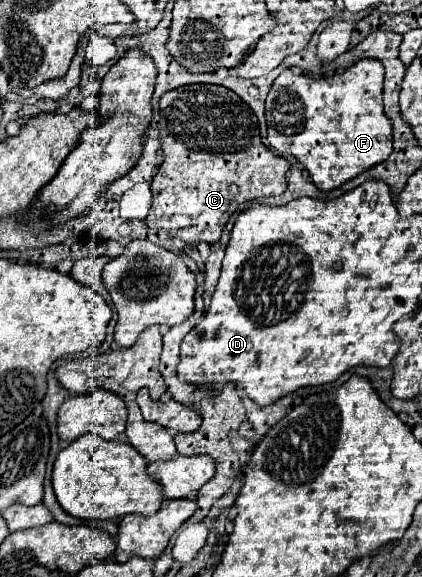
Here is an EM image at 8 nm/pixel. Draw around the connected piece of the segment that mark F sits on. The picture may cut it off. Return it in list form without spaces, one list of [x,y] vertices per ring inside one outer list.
[[[361,60],[347,68],[343,74],[331,78],[315,78],[307,74],[295,76],[285,70],[281,78],[273,82],[273,88],[265,102],[265,116],[269,124],[269,144],[281,154],[291,154],[309,172],[315,186],[323,192],[335,190],[347,180],[353,180],[361,172],[385,162],[393,150],[391,120],[383,112],[383,66],[377,60]]]

